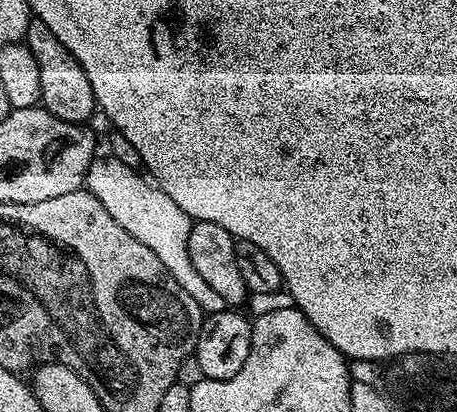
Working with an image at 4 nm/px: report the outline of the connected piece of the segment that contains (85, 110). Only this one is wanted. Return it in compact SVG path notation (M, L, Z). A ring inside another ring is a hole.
M36 19L30 20L23 43L29 48L31 55L35 55L35 63L39 63L43 108L64 121L88 122L89 116L98 109L97 100L95 91L87 80L87 71L79 67L79 59L75 59L75 55L71 55L71 51L67 51L67 47L59 43L58 37L47 28L47 23Z

